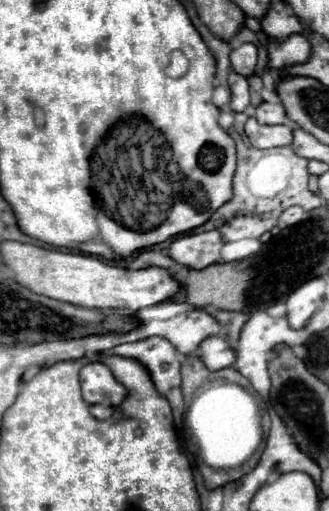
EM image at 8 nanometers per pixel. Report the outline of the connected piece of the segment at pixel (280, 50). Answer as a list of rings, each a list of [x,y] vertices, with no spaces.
[[[290,35],[286,41],[276,43],[270,41],[268,45],[268,67],[280,71],[284,65],[290,63],[304,63],[310,55],[310,43],[304,35]]]

